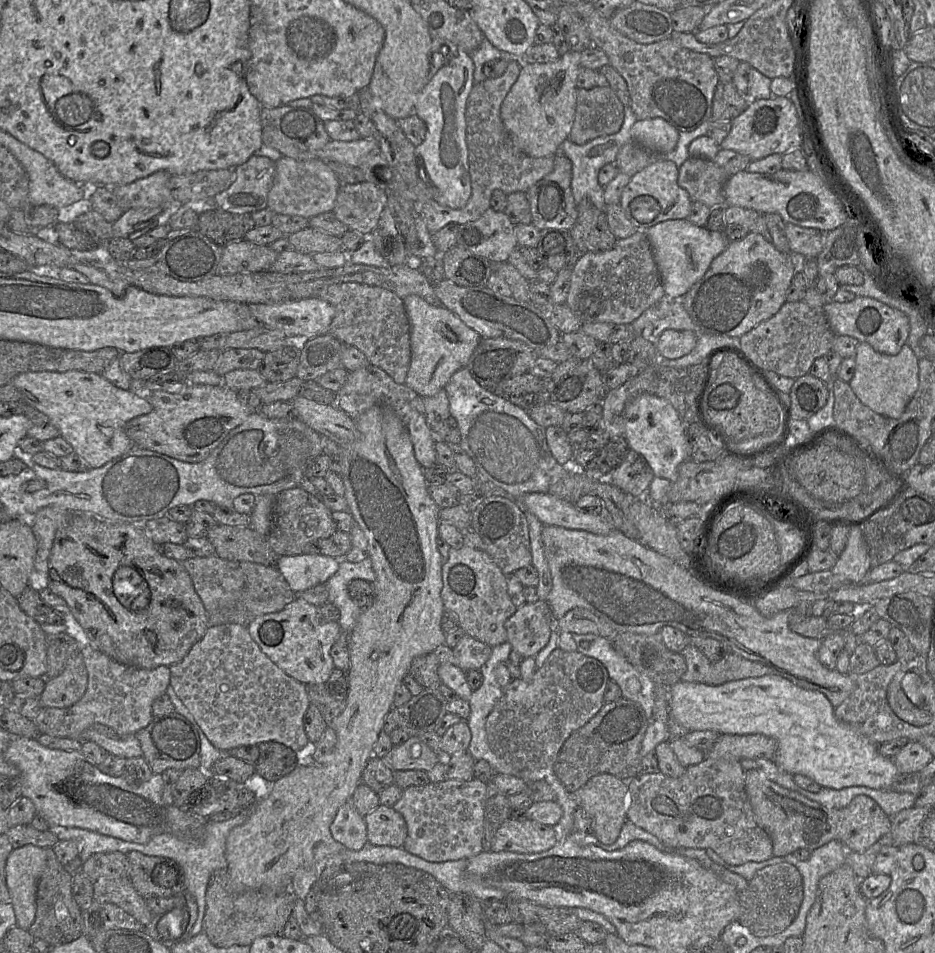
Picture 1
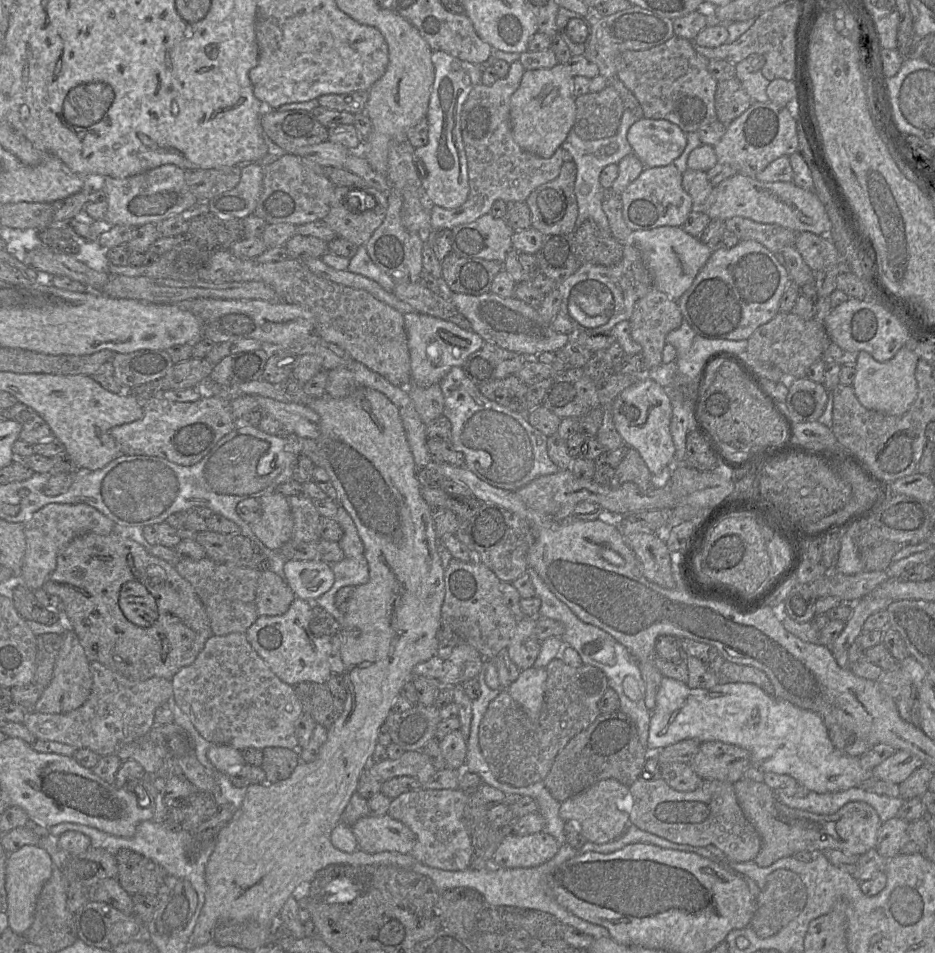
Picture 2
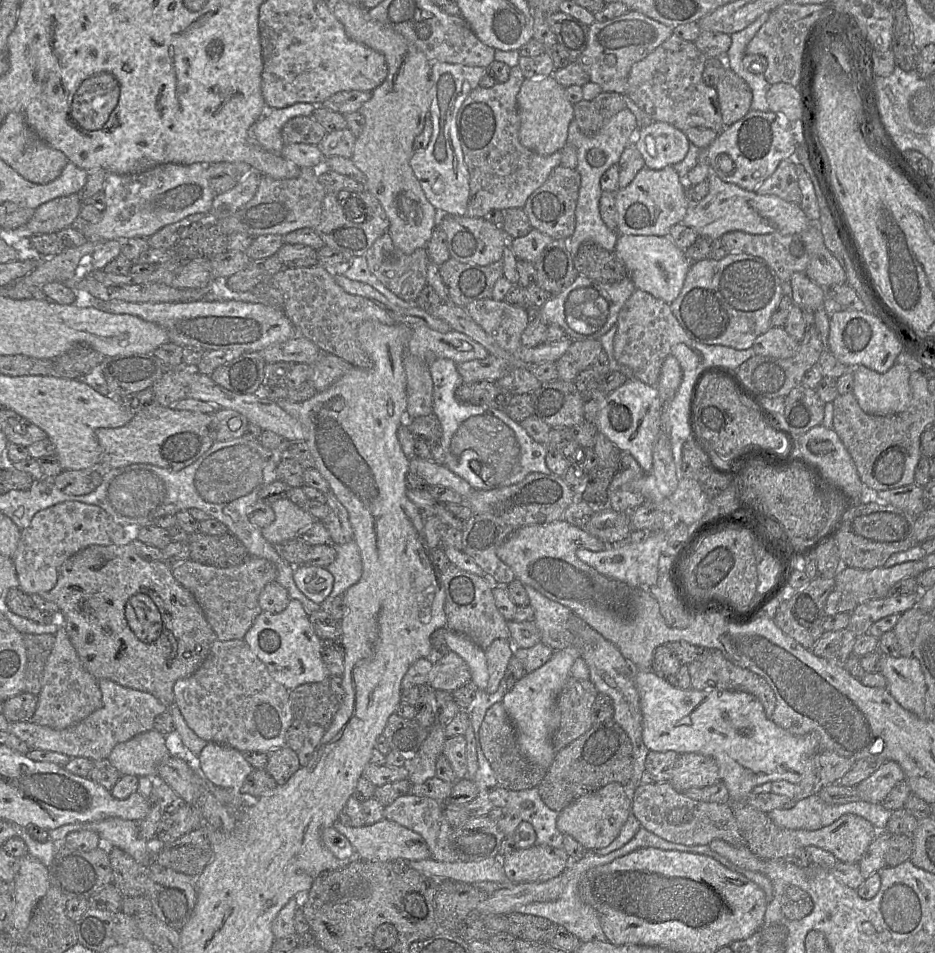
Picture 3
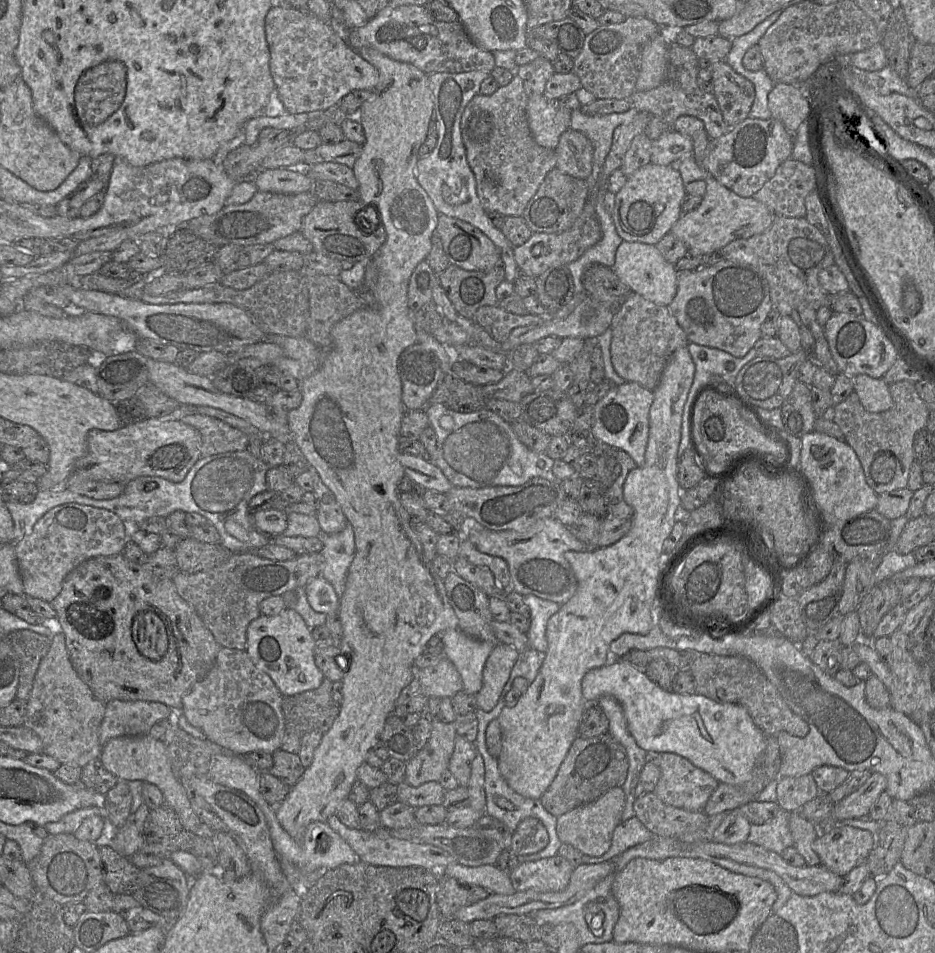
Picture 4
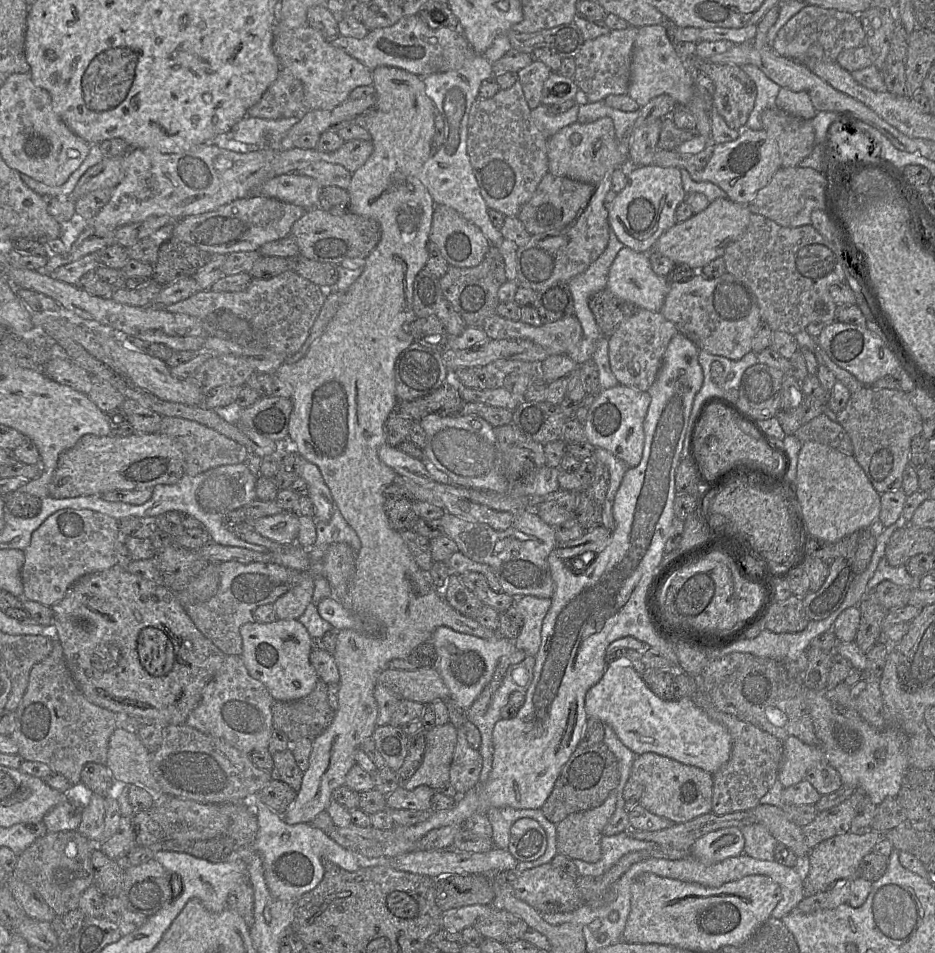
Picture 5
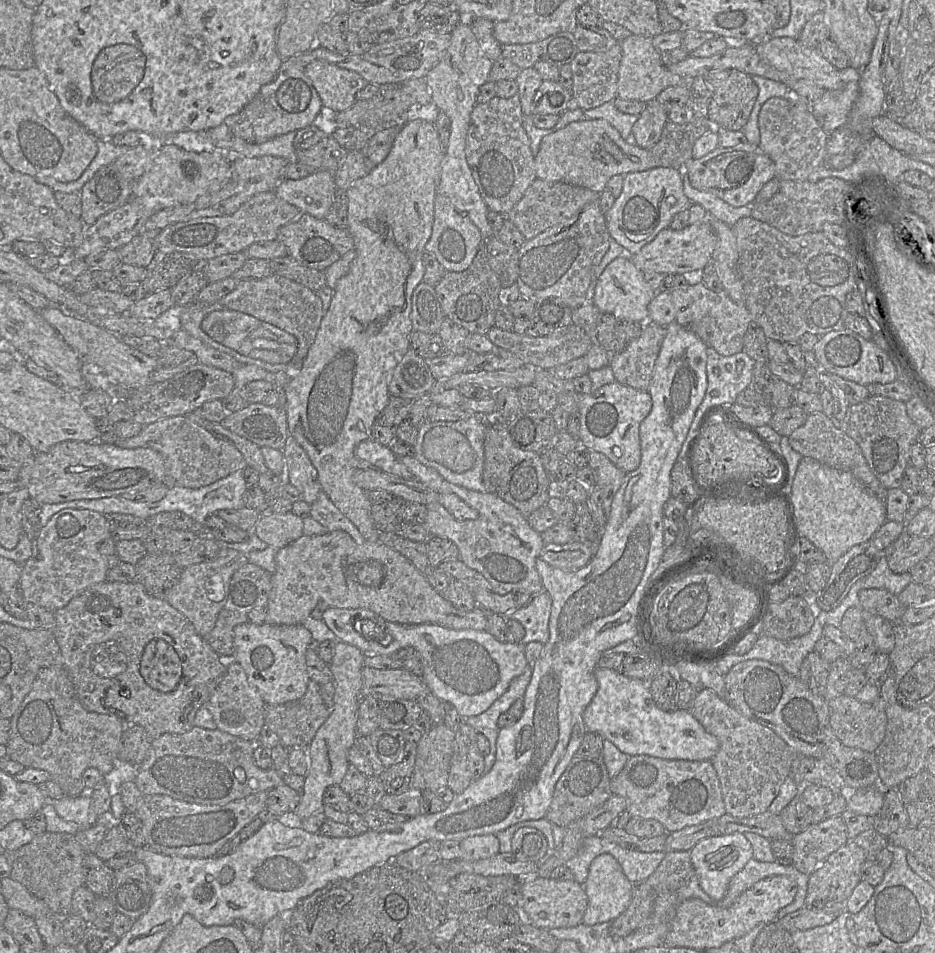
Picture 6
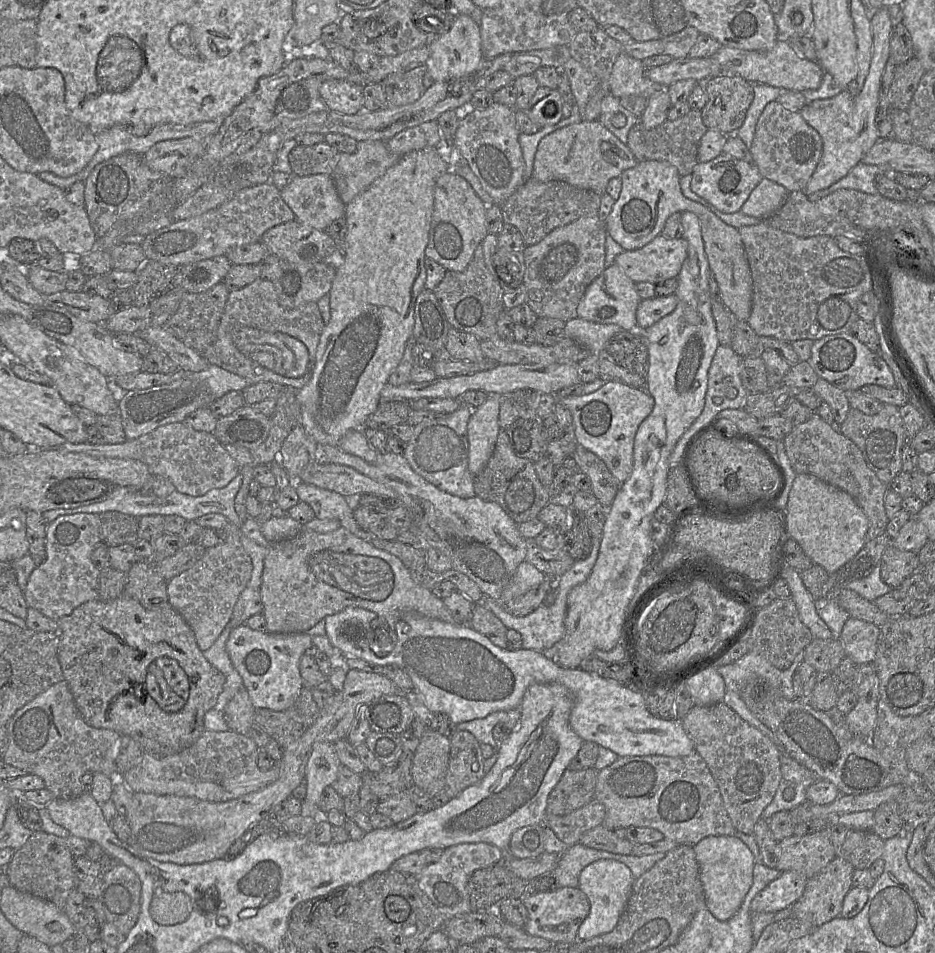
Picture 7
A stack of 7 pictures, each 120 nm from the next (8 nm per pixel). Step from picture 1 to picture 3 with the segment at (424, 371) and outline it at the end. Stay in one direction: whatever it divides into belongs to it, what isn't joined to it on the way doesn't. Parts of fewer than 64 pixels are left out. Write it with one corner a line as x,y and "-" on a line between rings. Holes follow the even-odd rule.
426,325
411,326
408,353
428,366
439,358
448,358
455,363
463,363
484,359
490,354
484,346
461,332
451,330
441,333

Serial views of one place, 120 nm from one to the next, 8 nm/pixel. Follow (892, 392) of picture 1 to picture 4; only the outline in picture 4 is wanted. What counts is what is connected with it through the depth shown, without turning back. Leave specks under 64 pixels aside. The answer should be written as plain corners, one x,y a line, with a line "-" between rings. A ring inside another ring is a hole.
860,374
854,378
854,392
864,409
870,413
884,412
893,406
889,384
883,378

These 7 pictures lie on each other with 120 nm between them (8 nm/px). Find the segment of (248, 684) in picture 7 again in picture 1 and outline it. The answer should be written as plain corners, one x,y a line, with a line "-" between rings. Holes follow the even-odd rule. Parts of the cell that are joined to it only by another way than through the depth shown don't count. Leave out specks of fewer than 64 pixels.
296,598
282,611
255,618
248,625
261,651
287,675
303,684
325,684
335,666
330,650
342,632
338,622
324,621
319,607

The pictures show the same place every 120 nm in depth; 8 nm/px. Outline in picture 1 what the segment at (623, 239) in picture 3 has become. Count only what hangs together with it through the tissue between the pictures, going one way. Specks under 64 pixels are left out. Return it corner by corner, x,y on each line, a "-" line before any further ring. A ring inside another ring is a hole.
688,219
666,220
641,231
650,242
666,298
671,300
681,300
730,243
723,231
710,231

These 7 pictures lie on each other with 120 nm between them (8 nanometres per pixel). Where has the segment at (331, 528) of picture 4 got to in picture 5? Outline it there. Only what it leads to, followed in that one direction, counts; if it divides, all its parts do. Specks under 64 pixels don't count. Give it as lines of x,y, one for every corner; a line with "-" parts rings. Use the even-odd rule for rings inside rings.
300,454
299,477
307,483
307,495
315,507
315,520
323,522
329,521
336,508
331,491
324,482
318,467
304,459

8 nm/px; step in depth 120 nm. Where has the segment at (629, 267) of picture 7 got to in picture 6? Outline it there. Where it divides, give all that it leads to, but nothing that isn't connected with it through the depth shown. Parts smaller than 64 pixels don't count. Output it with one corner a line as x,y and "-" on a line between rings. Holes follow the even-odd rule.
706,221
689,224
680,230
662,229
656,237
636,254
630,255
633,264
643,273
697,275
709,262
717,244
717,236

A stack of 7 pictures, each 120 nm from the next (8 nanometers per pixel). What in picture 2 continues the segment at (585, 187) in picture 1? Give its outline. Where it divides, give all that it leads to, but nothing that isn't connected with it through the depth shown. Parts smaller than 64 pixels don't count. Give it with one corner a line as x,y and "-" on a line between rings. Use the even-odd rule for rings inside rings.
625,108
621,118
620,126
614,136
599,140
585,141
581,139
572,129
567,135
566,140
562,143
561,147
571,154
577,167
575,195
578,203
578,216
575,230
585,220
591,219
603,232
606,234
611,234
607,216
602,209
602,202
606,196
606,191
609,190
606,190
600,184
600,173
609,164
618,164
625,156
633,153
632,147
627,140
627,133
629,128
637,120
639,119
629,109
-
611,143
616,143
618,145
618,149
615,153
606,155
604,147

